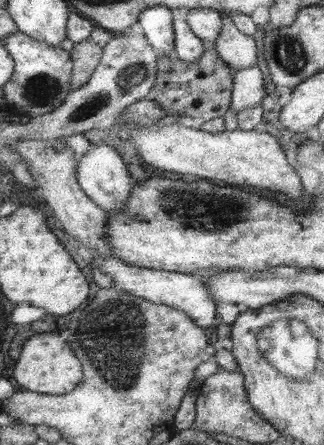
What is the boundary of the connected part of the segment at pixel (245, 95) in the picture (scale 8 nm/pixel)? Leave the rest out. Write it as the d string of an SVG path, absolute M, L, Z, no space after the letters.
M257 64L253 67L234 71L234 93L232 95L232 109L239 113L247 108L259 106L265 91L265 73Z

